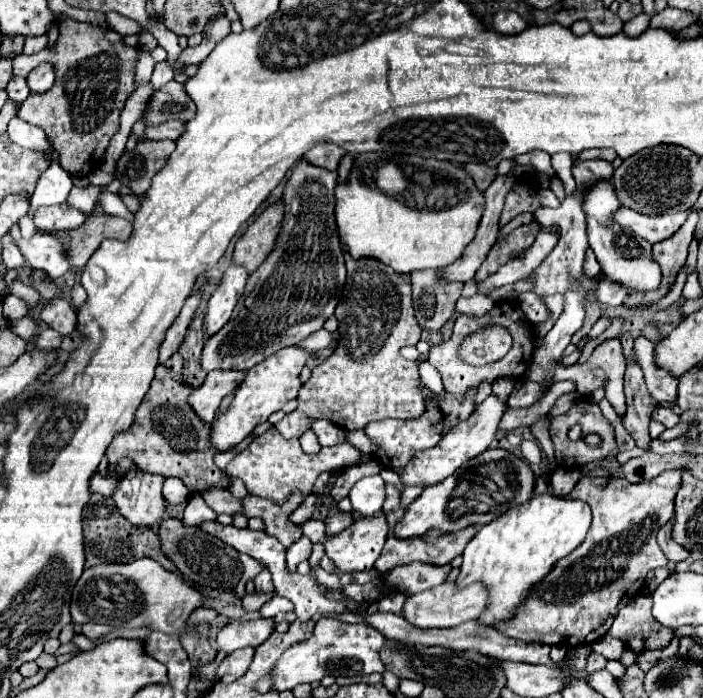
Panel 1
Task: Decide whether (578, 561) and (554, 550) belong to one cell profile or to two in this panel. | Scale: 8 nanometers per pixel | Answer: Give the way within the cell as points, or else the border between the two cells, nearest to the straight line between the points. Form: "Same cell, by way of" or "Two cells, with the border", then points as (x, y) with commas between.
Two cells, with the border (551, 570), (557, 565), (557, 562), (561, 561), (561, 558), (573, 553), (573, 550), (576, 550), (577, 546), (580, 546), (581, 542), (583, 542)

